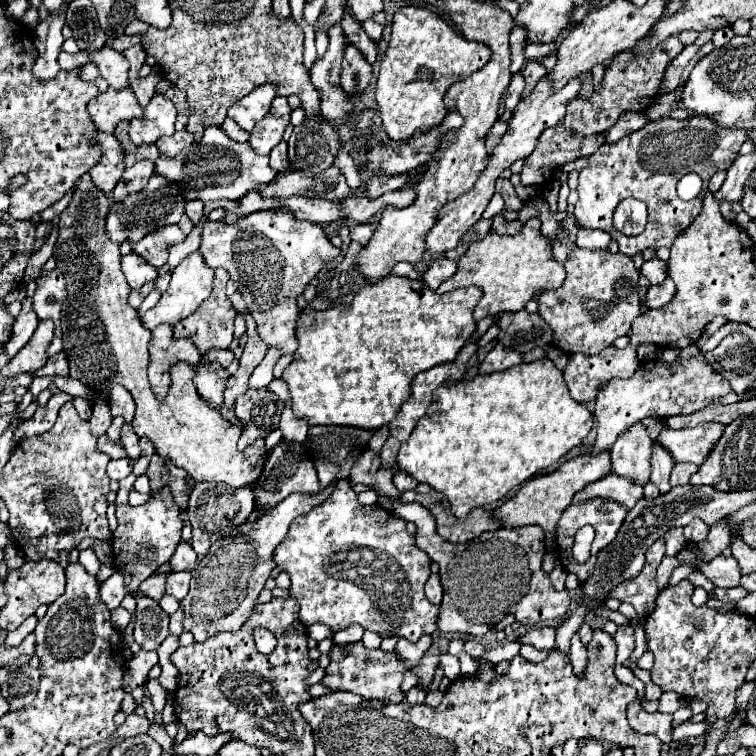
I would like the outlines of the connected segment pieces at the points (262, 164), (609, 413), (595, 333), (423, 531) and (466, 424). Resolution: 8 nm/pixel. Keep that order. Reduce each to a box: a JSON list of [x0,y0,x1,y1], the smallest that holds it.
[[155,126,277,202],[591,356,739,454],[539,248,641,354],[351,450,569,636],[397,360,591,518]]

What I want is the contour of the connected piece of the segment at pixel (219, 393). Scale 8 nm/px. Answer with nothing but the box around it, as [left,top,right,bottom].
[195,364,229,410]

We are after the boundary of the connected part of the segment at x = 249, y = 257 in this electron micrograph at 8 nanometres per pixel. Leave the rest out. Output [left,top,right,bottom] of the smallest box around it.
[199,210,339,356]

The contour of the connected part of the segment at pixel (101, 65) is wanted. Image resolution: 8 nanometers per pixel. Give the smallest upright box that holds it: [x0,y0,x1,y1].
[87,46,129,90]

